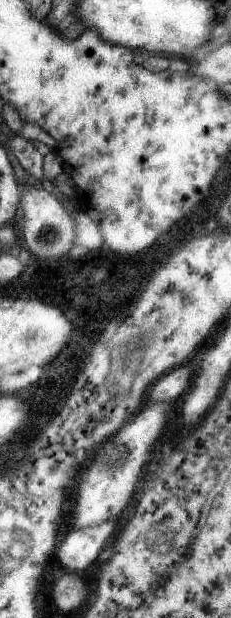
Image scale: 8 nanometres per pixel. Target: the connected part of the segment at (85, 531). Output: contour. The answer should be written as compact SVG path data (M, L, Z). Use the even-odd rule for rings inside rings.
M109 518L100 522L97 526L86 526L65 536L61 542L61 550L57 550L59 562L69 570L85 570L91 566L91 562L99 556L103 545L115 532L117 518Z

